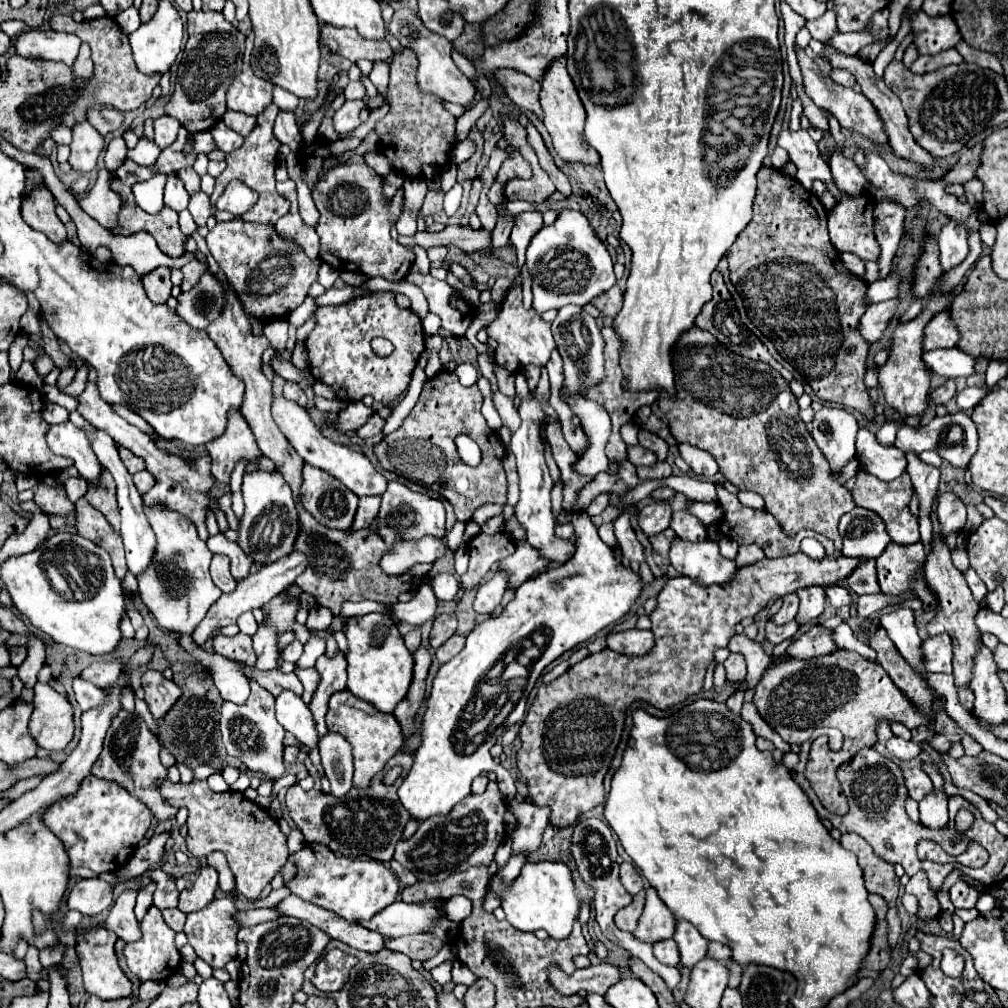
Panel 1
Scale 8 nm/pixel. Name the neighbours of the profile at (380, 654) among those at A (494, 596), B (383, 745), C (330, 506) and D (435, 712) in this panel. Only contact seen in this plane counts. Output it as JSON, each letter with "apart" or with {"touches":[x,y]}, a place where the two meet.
{"A":"apart","B":{"touches":[368,702]},"C":"apart","D":"apart"}

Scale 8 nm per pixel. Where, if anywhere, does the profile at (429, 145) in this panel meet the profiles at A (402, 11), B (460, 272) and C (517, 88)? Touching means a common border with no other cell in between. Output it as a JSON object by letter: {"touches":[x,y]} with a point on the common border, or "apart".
{"A":{"touches":[416,75]},"B":"apart","C":"apart"}

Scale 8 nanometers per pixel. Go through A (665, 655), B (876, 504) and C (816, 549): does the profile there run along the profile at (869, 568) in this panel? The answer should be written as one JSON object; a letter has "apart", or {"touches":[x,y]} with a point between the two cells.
{"A":{"touches":[856,569]},"B":"apart","C":"apart"}

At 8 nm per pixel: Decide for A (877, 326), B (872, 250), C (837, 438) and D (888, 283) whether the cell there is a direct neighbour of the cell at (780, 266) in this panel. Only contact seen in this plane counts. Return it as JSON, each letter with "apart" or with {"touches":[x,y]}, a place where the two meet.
{"A":{"touches":[859,324]},"B":{"touches":[829,236]},"C":{"touches":[840,406]},"D":{"touches":[866,293]}}

